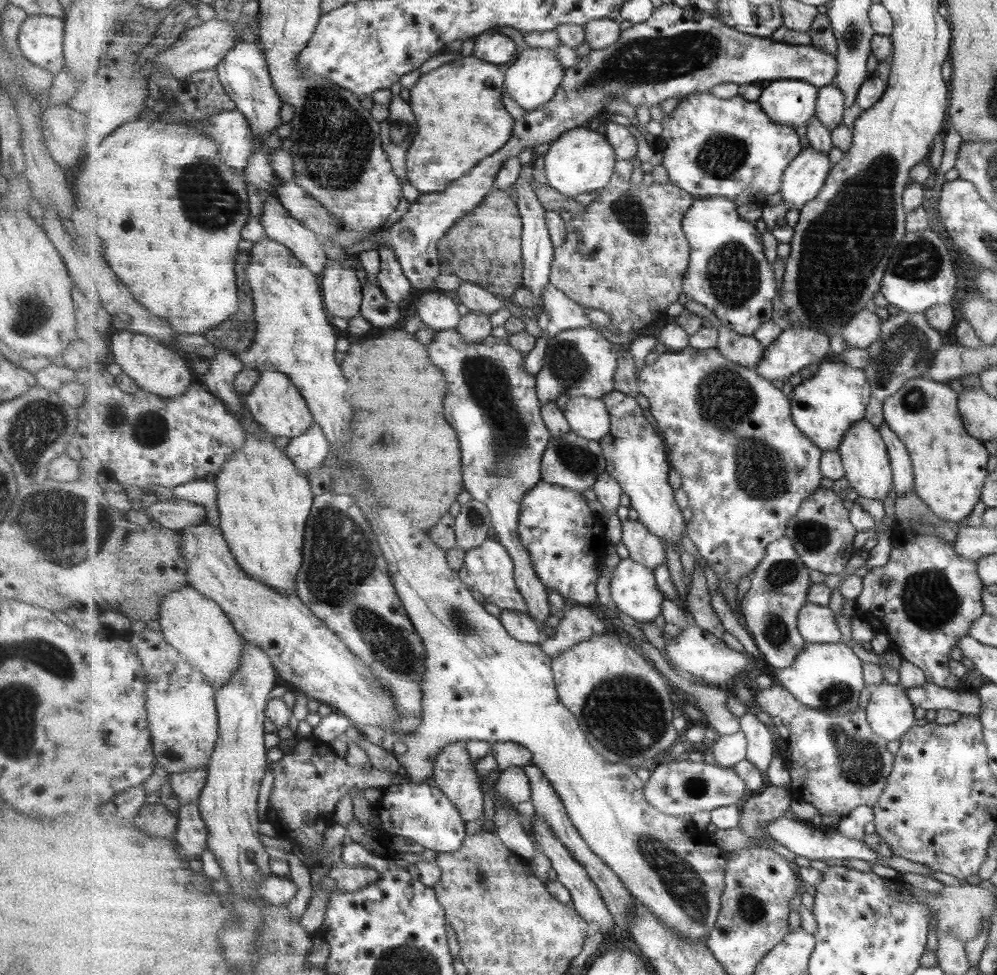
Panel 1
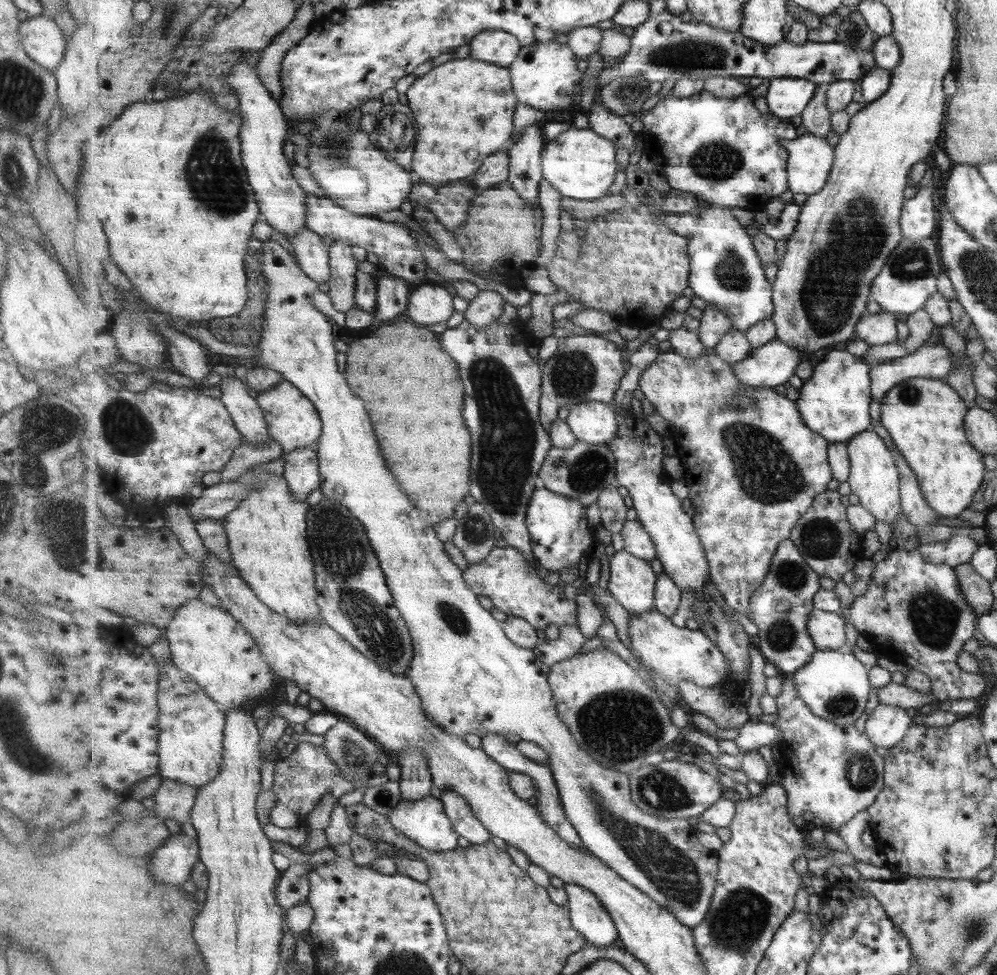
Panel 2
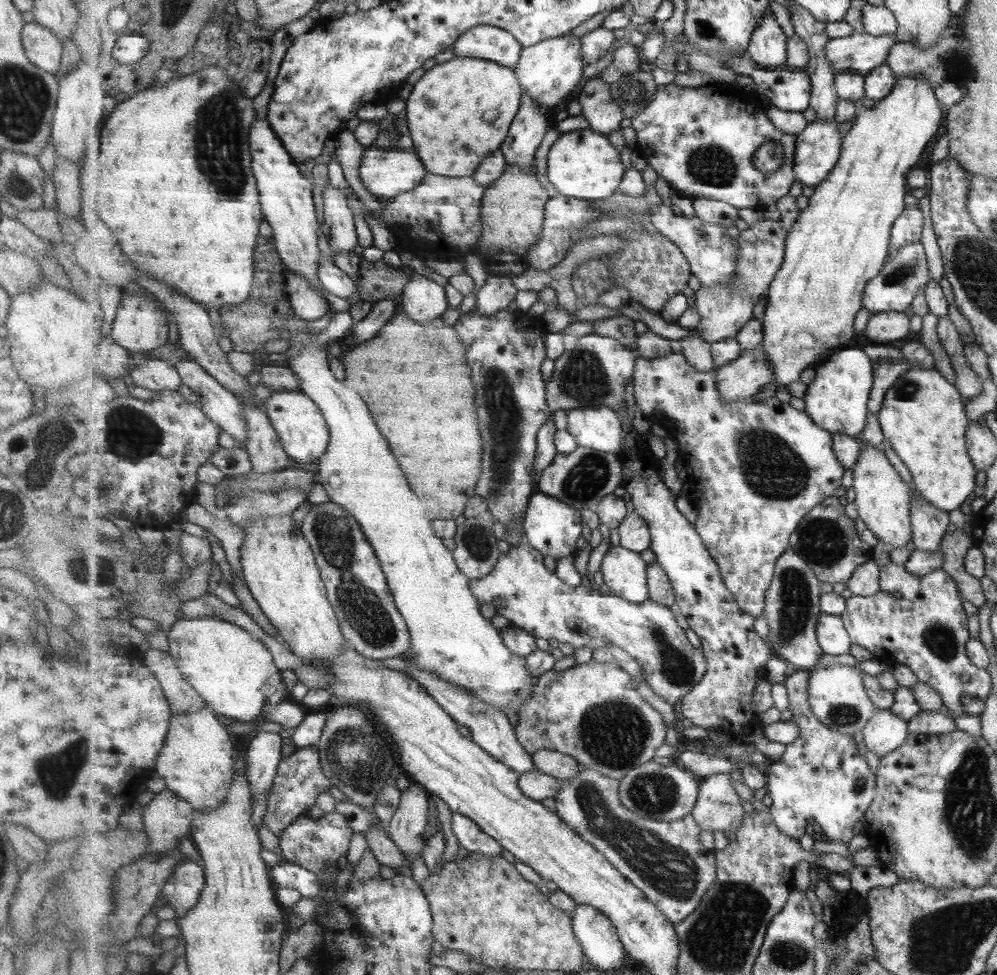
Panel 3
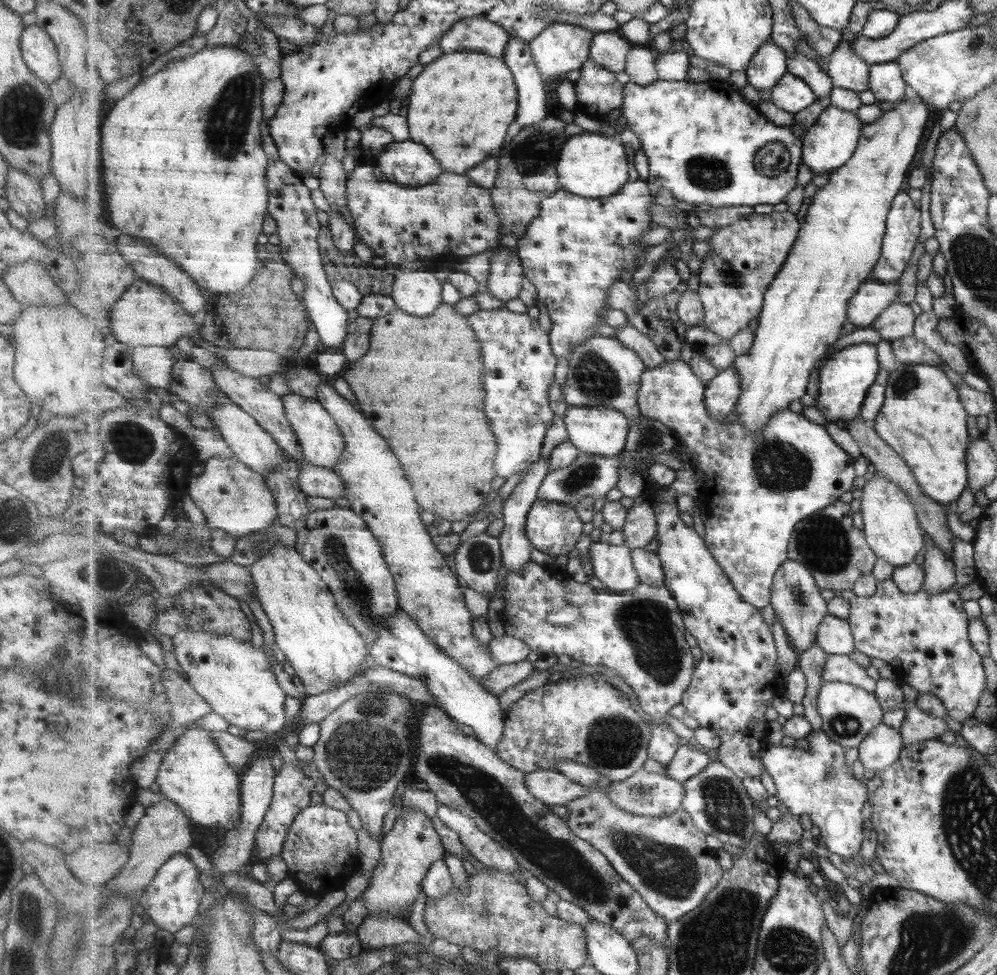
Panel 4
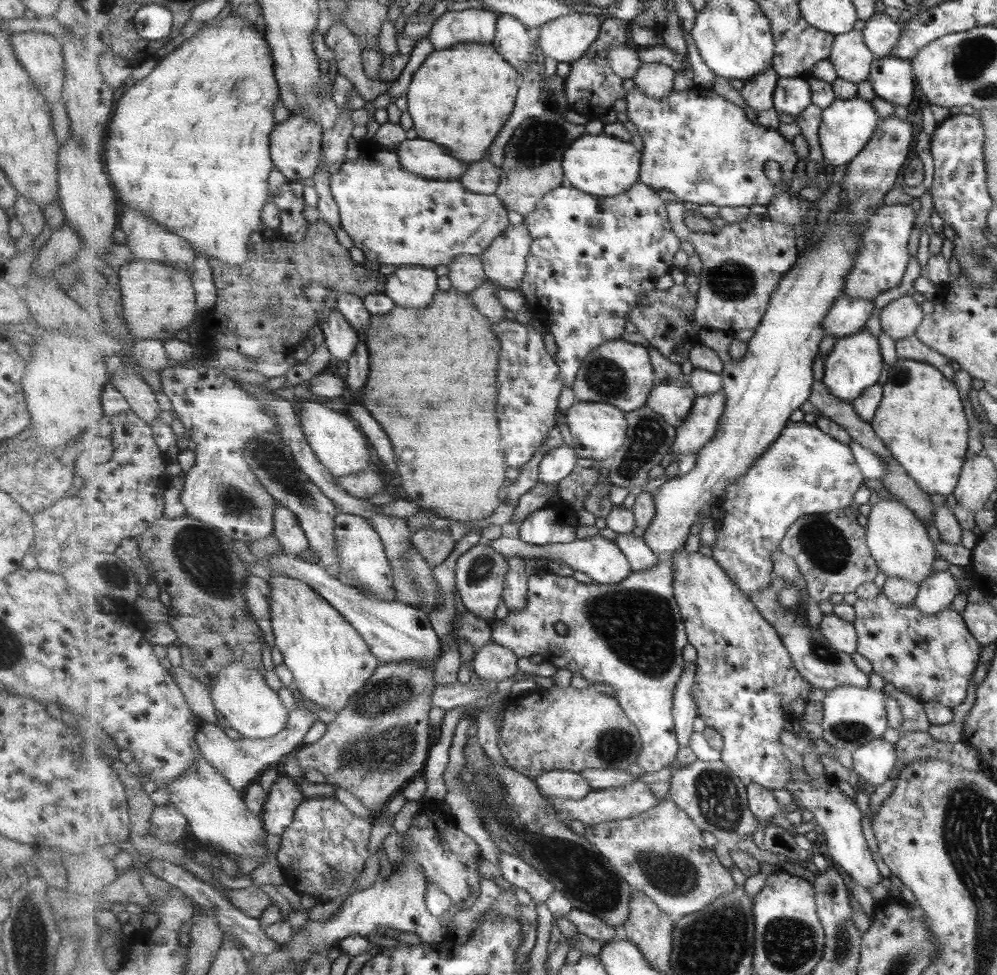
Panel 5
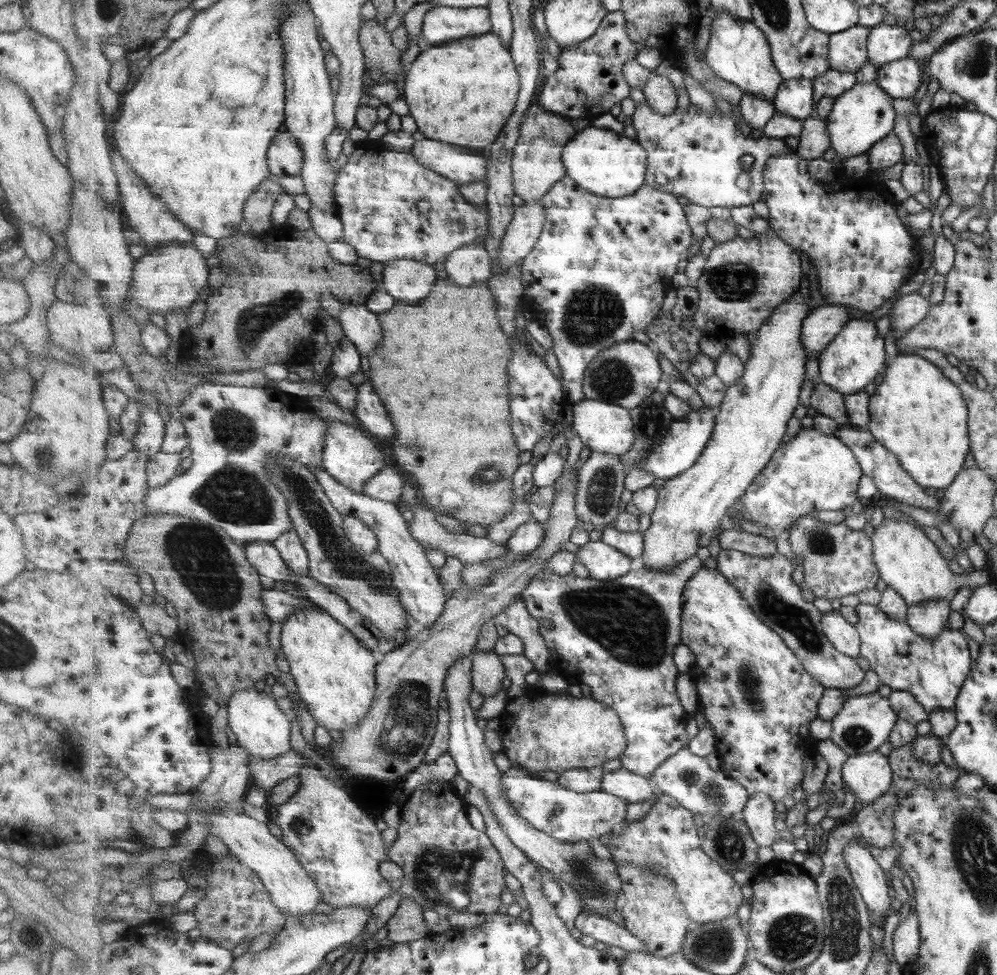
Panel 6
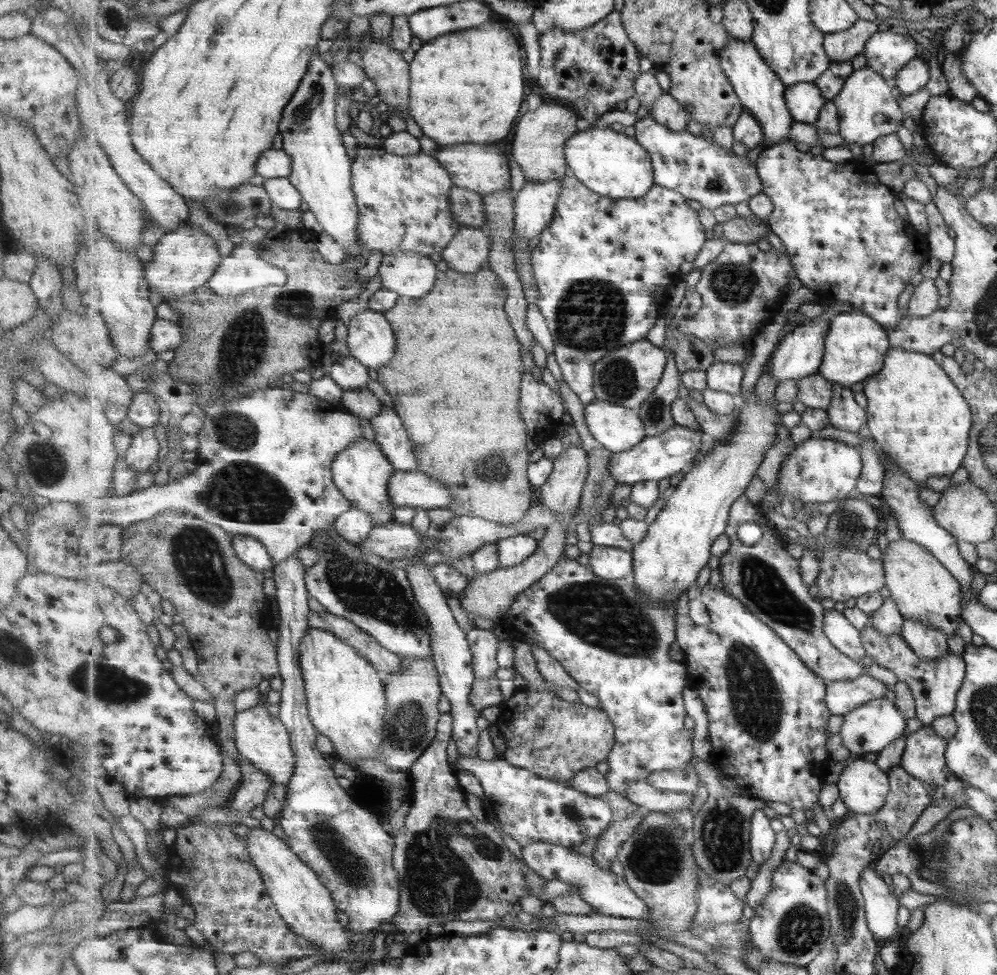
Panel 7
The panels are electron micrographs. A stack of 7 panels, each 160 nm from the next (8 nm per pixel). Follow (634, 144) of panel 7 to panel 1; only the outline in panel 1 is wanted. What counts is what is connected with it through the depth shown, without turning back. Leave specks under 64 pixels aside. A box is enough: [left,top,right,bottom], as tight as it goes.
[545,126,617,198]

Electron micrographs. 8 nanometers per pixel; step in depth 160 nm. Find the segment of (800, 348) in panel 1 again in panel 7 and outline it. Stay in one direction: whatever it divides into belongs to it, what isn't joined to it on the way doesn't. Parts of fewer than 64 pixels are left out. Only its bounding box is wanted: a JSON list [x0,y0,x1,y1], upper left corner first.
[609,424,705,485]

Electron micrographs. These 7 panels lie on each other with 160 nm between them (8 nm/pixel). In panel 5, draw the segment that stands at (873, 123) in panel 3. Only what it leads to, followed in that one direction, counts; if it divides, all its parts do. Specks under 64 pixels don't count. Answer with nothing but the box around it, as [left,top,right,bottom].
[643,114,913,556]

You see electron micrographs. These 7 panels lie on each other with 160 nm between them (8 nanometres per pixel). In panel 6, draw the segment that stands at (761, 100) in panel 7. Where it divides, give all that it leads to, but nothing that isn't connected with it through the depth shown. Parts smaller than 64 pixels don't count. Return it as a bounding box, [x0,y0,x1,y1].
[706,10,784,103]

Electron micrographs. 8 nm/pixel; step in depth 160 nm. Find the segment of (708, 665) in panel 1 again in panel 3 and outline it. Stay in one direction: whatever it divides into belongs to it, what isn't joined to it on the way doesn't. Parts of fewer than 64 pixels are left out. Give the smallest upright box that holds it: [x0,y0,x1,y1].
[470,541,707,707]

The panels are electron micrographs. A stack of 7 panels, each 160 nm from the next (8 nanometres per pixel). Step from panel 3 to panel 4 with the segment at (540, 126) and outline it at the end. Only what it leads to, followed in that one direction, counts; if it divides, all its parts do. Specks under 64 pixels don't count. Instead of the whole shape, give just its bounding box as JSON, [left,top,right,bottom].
[504,35,547,132]

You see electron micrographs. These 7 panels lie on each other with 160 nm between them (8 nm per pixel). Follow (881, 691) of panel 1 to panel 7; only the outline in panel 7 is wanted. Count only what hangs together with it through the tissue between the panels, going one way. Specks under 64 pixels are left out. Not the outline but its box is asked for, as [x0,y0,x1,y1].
[837,758,890,814]

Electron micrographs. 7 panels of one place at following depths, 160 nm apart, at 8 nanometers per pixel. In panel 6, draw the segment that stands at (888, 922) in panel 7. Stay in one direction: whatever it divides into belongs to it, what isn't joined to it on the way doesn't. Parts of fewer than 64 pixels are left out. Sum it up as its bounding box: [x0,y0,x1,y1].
[844,840,892,921]

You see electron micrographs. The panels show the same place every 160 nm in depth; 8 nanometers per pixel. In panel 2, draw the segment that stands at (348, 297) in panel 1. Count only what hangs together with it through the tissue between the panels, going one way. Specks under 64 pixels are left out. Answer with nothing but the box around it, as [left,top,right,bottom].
[325,242,358,317]

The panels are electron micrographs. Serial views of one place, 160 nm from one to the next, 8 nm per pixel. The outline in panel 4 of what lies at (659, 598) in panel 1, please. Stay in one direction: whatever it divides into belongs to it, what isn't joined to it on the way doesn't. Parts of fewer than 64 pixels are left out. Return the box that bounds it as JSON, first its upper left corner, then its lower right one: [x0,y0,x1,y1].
[588,538,641,592]

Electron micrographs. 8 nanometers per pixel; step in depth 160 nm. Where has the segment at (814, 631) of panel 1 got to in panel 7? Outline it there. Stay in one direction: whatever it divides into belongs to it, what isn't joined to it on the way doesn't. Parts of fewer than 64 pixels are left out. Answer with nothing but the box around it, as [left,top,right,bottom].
[824,609,867,663]

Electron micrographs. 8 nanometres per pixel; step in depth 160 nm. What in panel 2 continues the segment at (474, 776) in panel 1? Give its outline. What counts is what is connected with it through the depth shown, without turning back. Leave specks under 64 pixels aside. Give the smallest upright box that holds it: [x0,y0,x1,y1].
[441,790,493,845]

